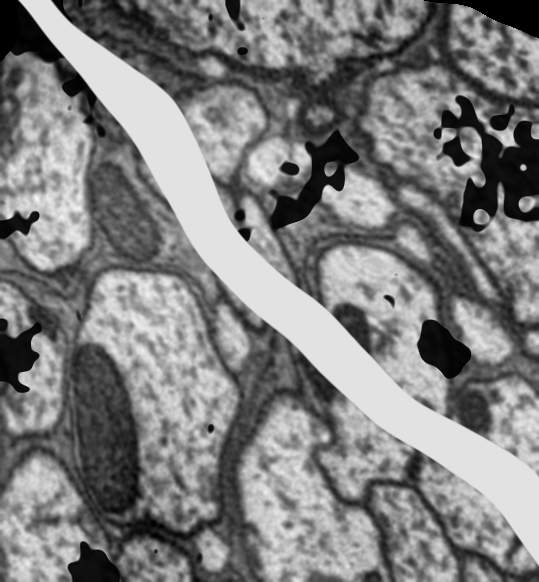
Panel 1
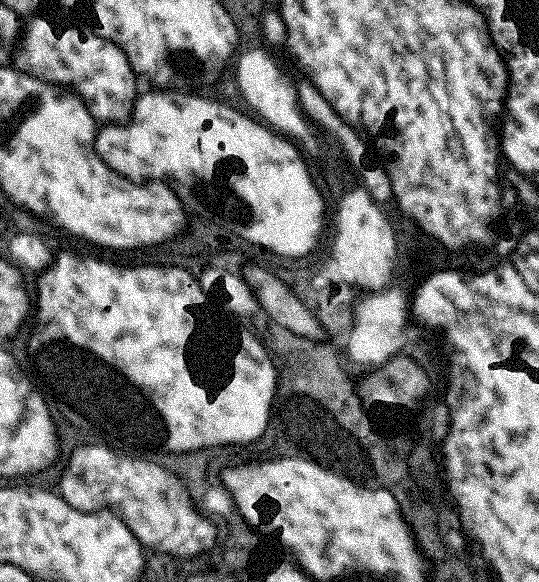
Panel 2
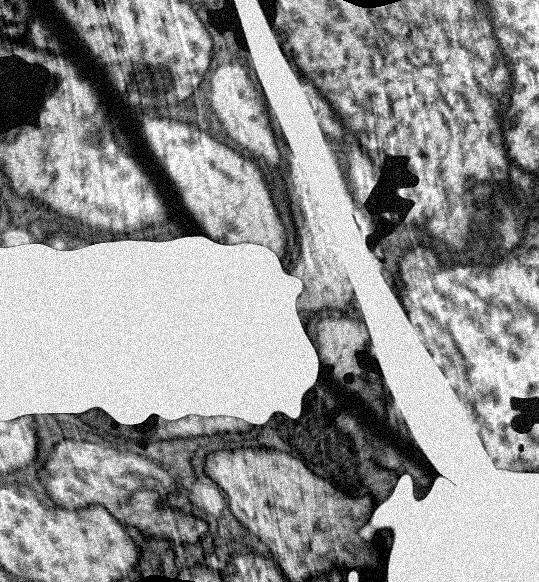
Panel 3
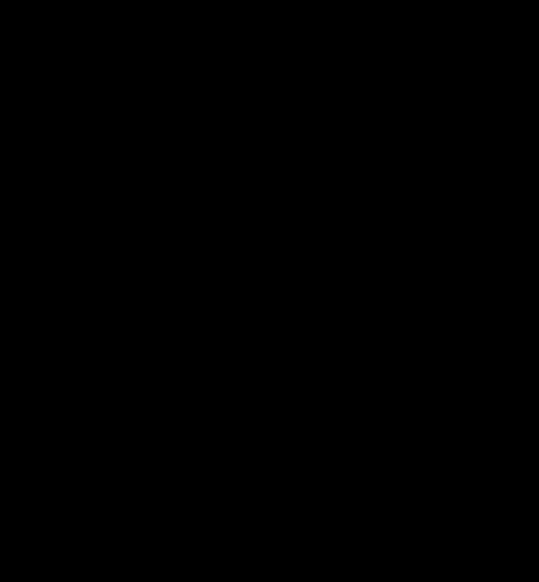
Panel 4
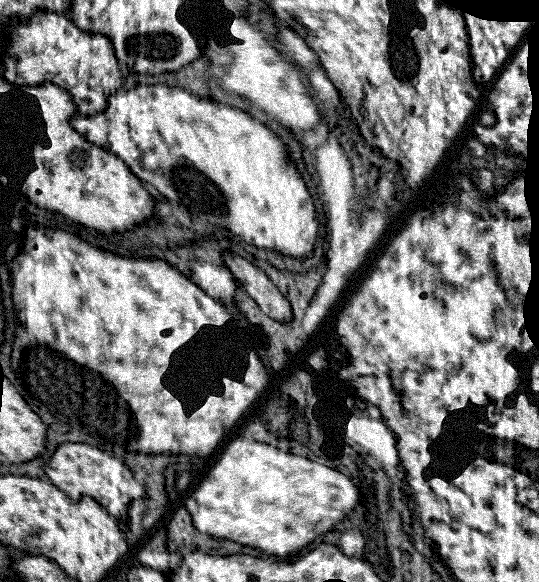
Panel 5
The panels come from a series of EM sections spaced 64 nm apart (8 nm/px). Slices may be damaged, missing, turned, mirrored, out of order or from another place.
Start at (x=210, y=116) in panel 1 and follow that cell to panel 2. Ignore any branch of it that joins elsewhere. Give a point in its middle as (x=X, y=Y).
(x=393, y=396)

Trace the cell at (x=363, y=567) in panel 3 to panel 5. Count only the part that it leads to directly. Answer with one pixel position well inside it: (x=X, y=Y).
(x=237, y=490)

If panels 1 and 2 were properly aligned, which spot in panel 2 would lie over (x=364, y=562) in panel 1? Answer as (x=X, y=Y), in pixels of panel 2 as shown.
(x=49, y=115)

